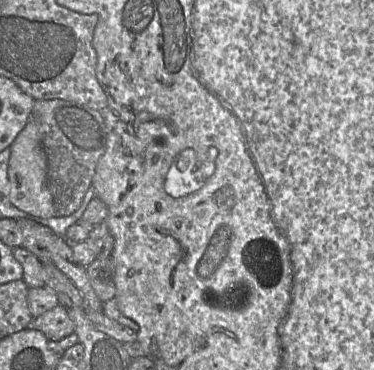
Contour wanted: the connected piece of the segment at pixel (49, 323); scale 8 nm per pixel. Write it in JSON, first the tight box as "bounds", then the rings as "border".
{"bounds":[28,304,75,341],"border":[[[61,304],[34,318],[28,327],[41,331],[50,341],[61,340],[75,331],[67,308]]]}

